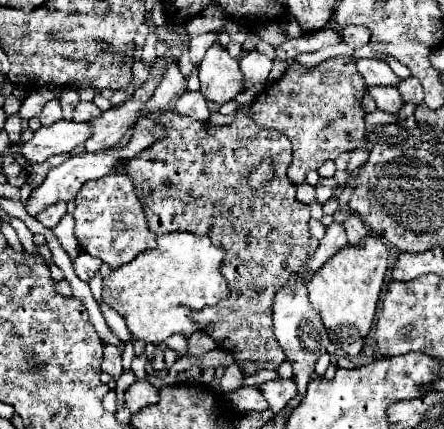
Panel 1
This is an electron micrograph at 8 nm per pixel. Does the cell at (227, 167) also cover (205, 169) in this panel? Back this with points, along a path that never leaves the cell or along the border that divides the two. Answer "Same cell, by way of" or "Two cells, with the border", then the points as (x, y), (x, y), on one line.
Same cell, by way of (217, 168)

